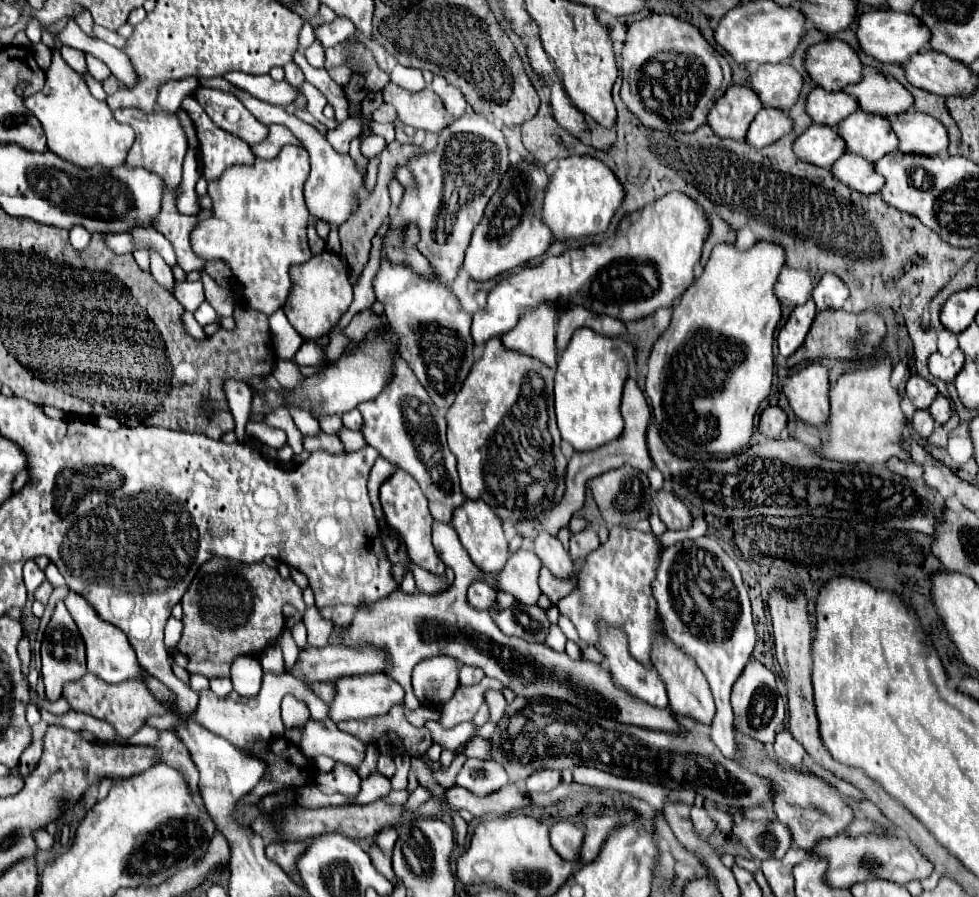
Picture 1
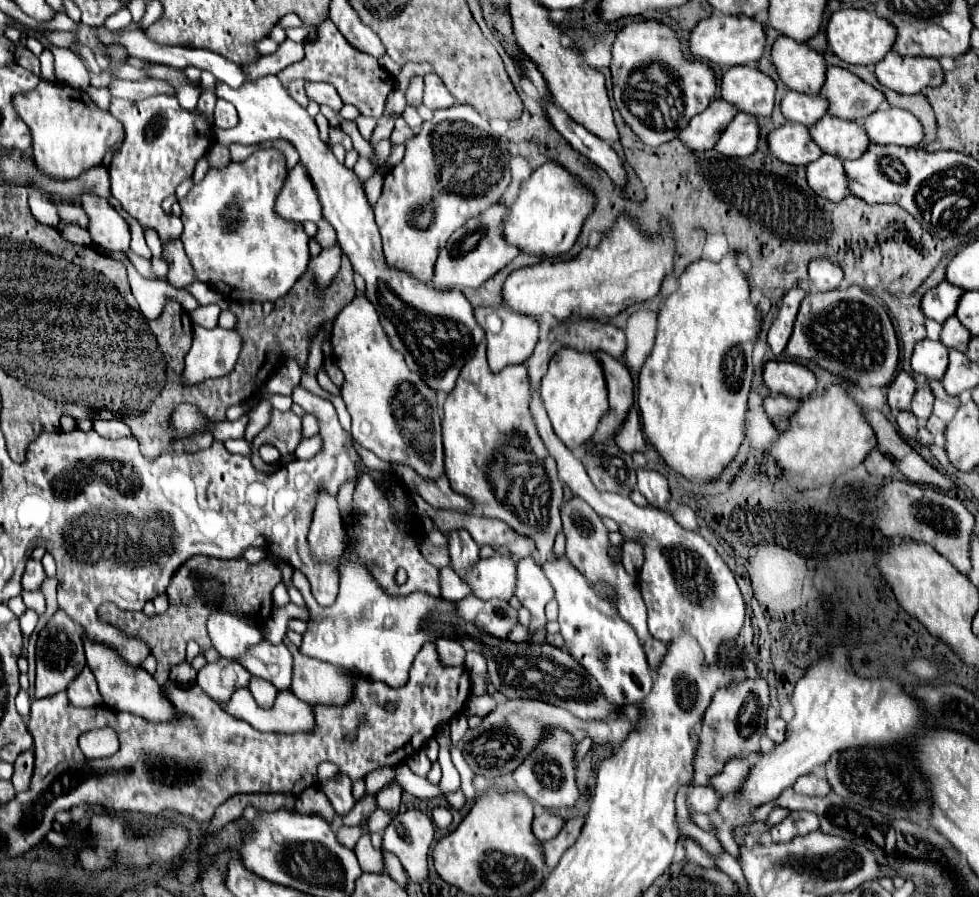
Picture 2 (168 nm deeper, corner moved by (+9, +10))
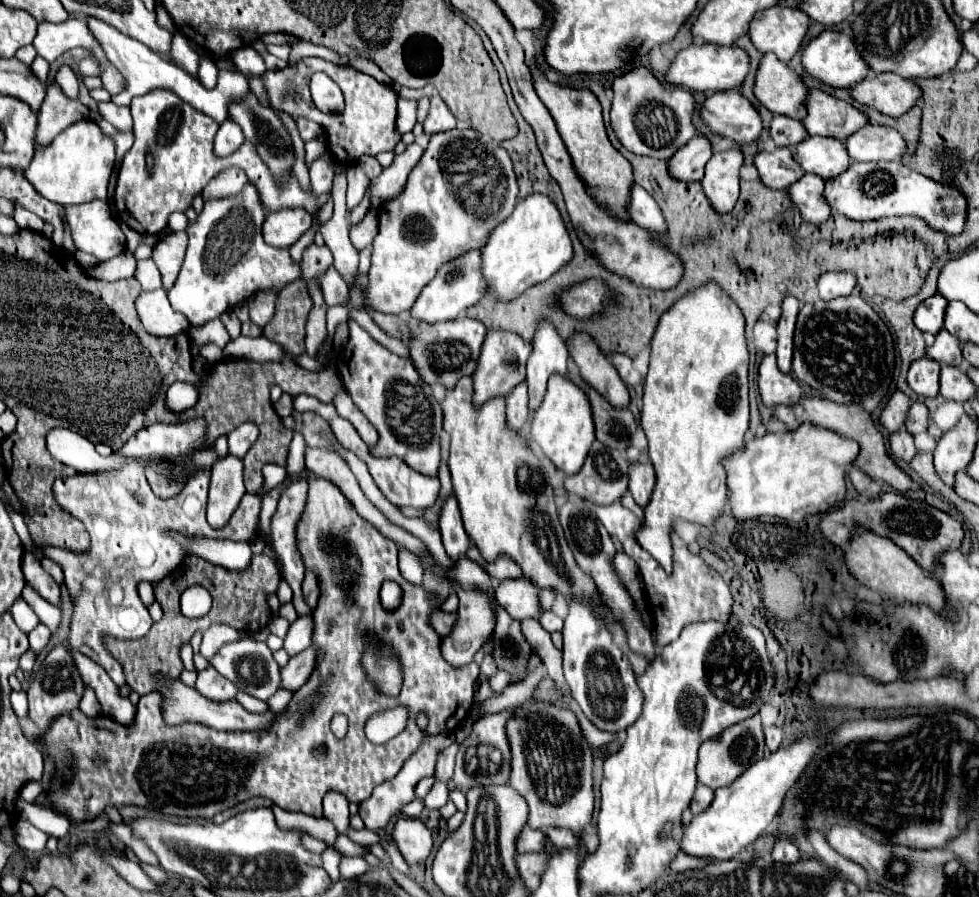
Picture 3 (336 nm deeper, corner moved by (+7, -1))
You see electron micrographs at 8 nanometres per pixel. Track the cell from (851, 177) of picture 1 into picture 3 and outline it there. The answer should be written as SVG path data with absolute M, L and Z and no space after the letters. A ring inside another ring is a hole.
M803 174L801 180L797 180L793 186L789 186L789 198L799 208L801 218L805 218L811 224L821 224L831 216L829 204L821 198L821 192L825 188L825 180L819 176Z

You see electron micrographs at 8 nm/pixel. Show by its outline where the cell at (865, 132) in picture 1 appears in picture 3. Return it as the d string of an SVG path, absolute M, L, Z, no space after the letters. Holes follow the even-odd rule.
M807 136L793 154L797 164L809 174L817 174L823 180L839 176L847 170L851 158L841 140L825 138L825 136Z

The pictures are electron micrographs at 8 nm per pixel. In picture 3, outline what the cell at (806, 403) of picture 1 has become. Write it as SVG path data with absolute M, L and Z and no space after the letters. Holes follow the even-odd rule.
M769 354L759 364L759 396L761 402L769 408L777 404L797 406L801 398L801 386L789 374L783 374L777 368L775 354Z

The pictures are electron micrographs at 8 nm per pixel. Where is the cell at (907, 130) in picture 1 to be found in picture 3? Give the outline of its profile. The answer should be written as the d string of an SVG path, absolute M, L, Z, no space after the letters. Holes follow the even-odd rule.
M865 124L845 140L845 148L855 162L901 160L905 152L905 140L893 128Z

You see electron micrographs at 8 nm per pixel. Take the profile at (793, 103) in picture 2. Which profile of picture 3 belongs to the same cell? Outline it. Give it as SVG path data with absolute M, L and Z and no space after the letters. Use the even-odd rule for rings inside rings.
M775 116L771 120L771 124L769 124L769 136L781 148L795 148L801 140L807 138L803 122L787 118L787 116Z

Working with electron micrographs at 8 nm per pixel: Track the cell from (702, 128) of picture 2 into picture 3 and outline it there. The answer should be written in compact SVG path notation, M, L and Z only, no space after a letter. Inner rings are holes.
M695 136L685 148L667 160L667 170L673 180L697 182L703 176L703 168L711 156L711 144L703 136Z

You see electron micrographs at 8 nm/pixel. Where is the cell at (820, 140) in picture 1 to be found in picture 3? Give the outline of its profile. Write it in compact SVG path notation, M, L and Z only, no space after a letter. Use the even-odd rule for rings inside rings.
M775 148L773 152L759 152L753 164L761 176L761 182L773 190L785 190L795 180L799 180L801 174L805 174L801 166L793 160L793 154L789 148Z

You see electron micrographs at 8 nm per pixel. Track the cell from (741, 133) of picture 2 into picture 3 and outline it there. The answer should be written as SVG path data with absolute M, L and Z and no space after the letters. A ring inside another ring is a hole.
M737 146L715 152L705 166L701 180L703 192L717 214L731 212L739 198L739 168L743 166L743 154Z

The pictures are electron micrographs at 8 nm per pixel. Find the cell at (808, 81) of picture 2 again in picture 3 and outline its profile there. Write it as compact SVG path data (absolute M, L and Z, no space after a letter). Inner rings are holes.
M765 54L761 58L753 92L771 114L795 120L805 118L803 100L807 96L807 88L785 62L777 60L777 56Z

